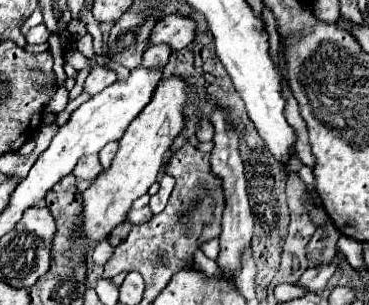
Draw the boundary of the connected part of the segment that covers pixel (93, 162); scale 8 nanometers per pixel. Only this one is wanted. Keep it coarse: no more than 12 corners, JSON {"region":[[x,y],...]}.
{"region":[[97,155],[79,159],[73,175],[77,179],[95,179],[101,167]]}

